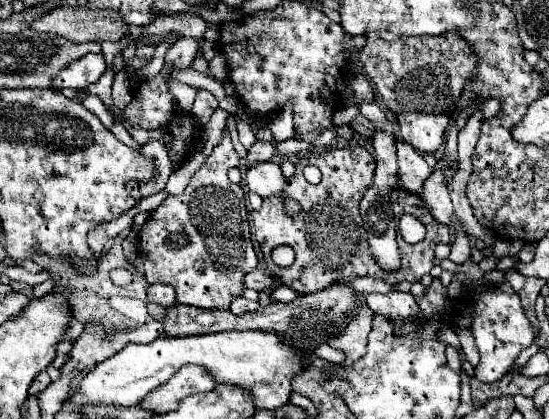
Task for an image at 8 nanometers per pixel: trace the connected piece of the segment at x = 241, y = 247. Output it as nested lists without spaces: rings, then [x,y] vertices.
[[[225,130],[223,142],[191,176],[185,192],[167,196],[139,230],[139,258],[147,282],[171,284],[179,304],[201,310],[229,310],[231,300],[245,290],[245,274],[257,268],[243,190],[227,178],[229,168],[237,164],[239,156]]]

